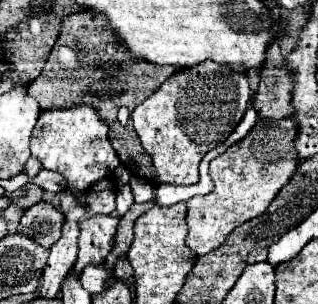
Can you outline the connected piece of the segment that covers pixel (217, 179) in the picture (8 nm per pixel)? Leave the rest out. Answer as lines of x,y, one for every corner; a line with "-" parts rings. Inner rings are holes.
259,118
243,140
233,144
225,154
211,162
211,178
215,182
213,194
195,196
187,202
187,246
195,254
209,254
211,250
225,244
227,236
237,226
265,212
279,190
291,180
297,164
301,162
295,148
297,132
299,124
293,118
283,118
277,122

